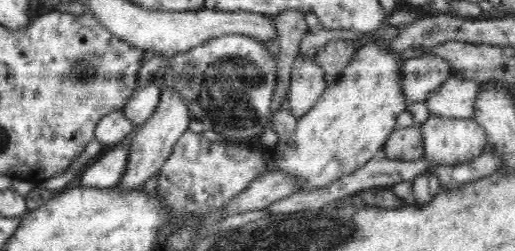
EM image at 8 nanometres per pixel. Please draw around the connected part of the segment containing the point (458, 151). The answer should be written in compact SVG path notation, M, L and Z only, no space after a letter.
M429 115L425 120L425 124L419 126L421 128L421 135L423 135L423 150L424 156L430 162L440 165L456 165L470 160L485 152L487 148L487 133L485 130L474 120L469 118L440 118L437 115Z

